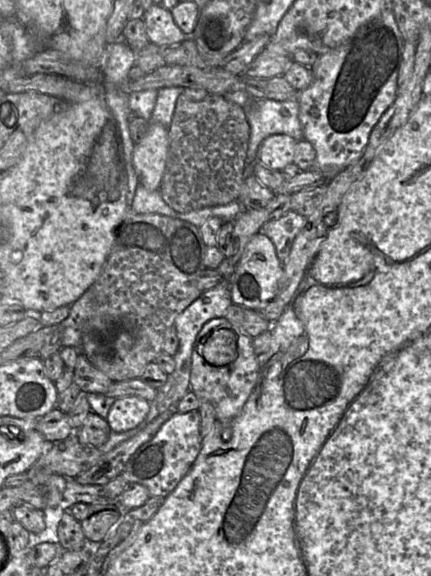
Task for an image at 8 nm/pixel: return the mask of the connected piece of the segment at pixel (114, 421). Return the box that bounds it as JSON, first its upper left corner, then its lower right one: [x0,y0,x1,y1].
[106,396,150,432]

